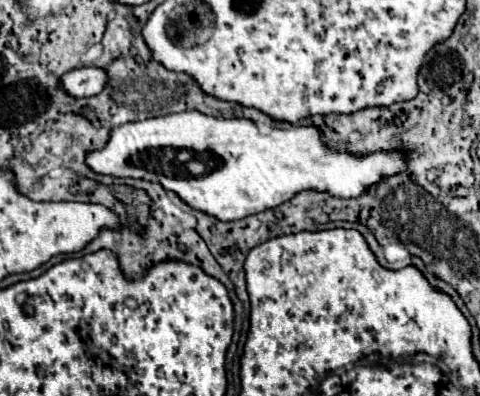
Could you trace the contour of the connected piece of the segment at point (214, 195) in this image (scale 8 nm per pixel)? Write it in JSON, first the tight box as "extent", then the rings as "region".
{"extent":[86,111,408,221],"region":[[[184,111],[184,113],[152,117],[136,123],[126,123],[112,129],[106,147],[90,153],[86,163],[96,173],[158,181],[162,187],[174,191],[192,209],[204,211],[220,221],[236,221],[248,215],[262,213],[266,209],[274,209],[306,189],[328,193],[340,199],[360,197],[374,183],[388,179],[396,173],[404,173],[406,155],[408,153],[402,149],[376,151],[370,155],[336,151],[322,141],[322,131],[318,127],[272,129],[270,133],[262,135],[256,123],[250,119],[224,119],[224,117],[204,115],[200,111]]]}

